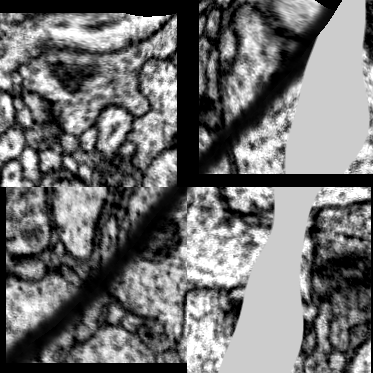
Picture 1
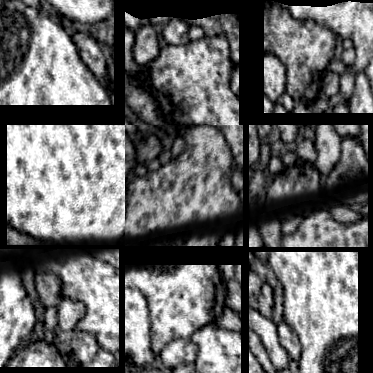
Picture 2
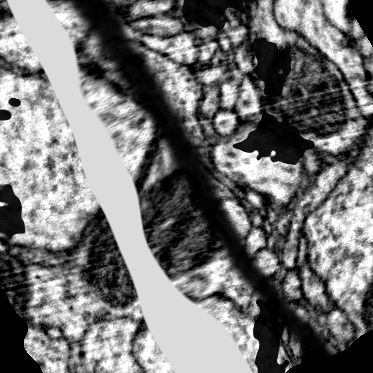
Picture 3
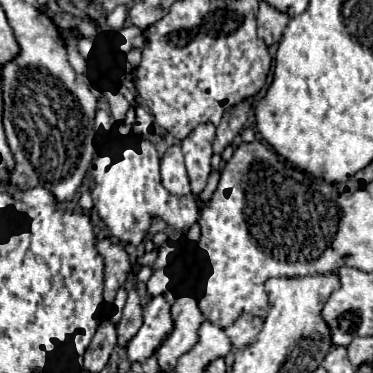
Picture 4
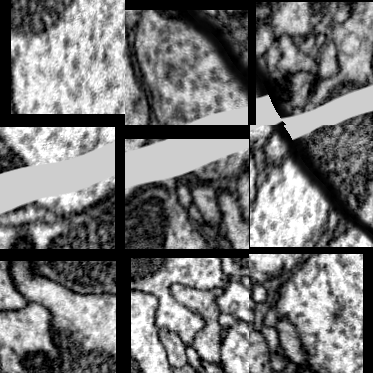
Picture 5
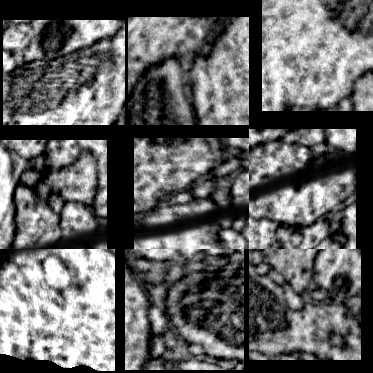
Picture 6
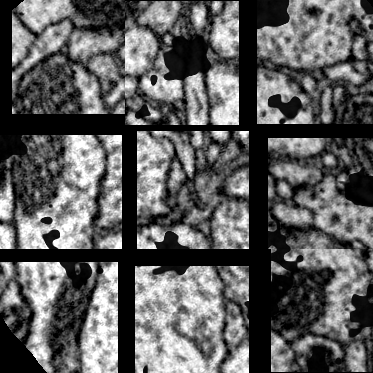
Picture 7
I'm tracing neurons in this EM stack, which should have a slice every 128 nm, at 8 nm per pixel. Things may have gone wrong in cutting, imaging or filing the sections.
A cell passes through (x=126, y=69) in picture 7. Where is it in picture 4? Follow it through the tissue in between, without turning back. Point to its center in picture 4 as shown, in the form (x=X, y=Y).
(x=157, y=321)

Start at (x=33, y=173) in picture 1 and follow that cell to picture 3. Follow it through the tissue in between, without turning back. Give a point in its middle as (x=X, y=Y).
(x=249, y=104)

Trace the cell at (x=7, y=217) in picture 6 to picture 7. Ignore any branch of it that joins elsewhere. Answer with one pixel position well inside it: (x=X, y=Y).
(x=83, y=44)

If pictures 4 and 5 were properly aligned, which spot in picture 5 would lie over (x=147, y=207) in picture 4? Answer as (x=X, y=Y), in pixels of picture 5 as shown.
(x=271, y=237)

